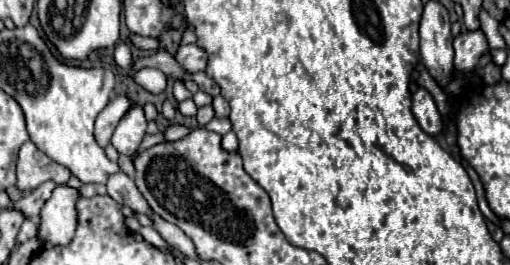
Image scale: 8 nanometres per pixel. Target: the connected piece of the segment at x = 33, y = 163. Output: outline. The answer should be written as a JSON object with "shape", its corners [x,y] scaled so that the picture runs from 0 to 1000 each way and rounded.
{"shape":[[[59,528],[39,558],[39,596],[35,596],[35,642],[31,642],[31,702],[43,725],[59,725],[71,702],[78,702],[90,679],[102,679],[110,694],[129,694],[141,657],[133,634],[110,619],[102,596],[86,589]]]}

